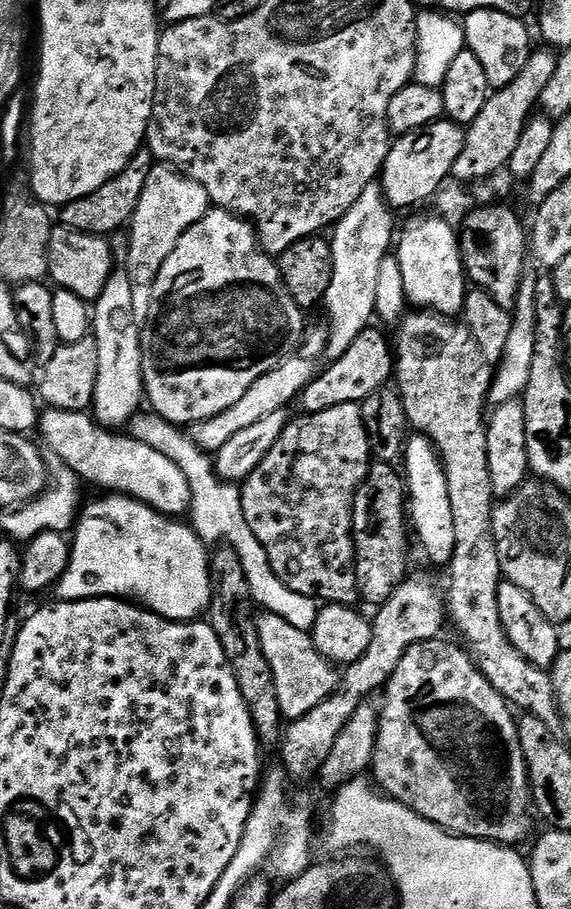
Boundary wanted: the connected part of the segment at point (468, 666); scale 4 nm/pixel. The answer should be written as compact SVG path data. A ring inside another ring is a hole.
M444 638L418 642L402 654L402 660L398 662L398 668L389 678L383 689L384 708L379 709L379 728L377 730L376 749L373 752L370 767L370 776L378 785L379 791L392 799L402 802L410 810L417 812L422 818L434 822L438 827L454 833L456 836L465 836L475 840L489 840L495 844L519 845L528 828L528 812L530 816L530 789L528 786L528 767L522 754L522 742L518 738L518 720L507 700L490 686L490 682L476 669L476 664L471 656L459 643L447 644Z

